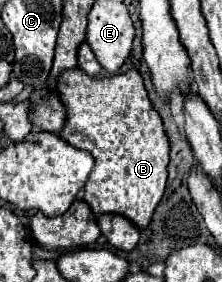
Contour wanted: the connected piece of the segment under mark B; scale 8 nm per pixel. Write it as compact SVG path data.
M66 69L56 79L56 89L66 107L66 125L60 137L78 149L86 149L96 161L84 185L86 203L94 215L120 213L144 229L164 195L170 147L140 73L130 69L112 77L92 77L80 69Z

